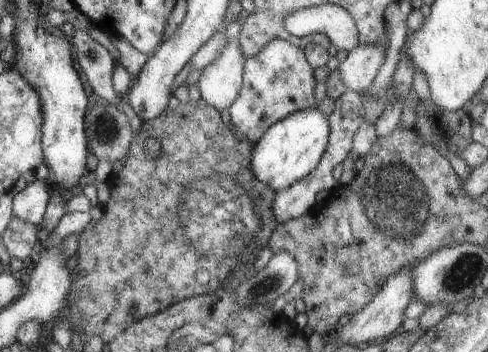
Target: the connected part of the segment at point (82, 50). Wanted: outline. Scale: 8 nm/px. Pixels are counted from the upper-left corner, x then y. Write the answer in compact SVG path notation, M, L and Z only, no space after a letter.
M77 29L72 30L70 41L73 56L77 59L81 71L85 73L85 79L88 79L91 89L101 100L107 99L113 105L121 102L111 82L116 60L107 51L107 46L93 40L86 31Z

